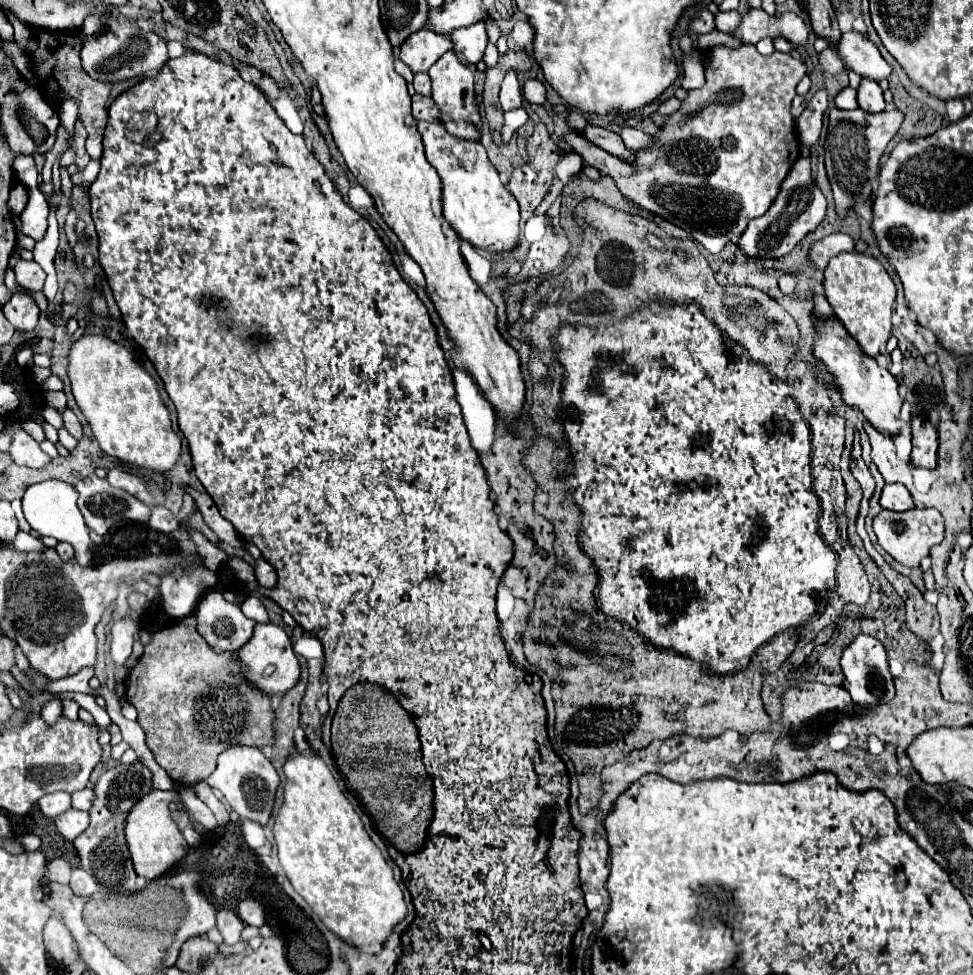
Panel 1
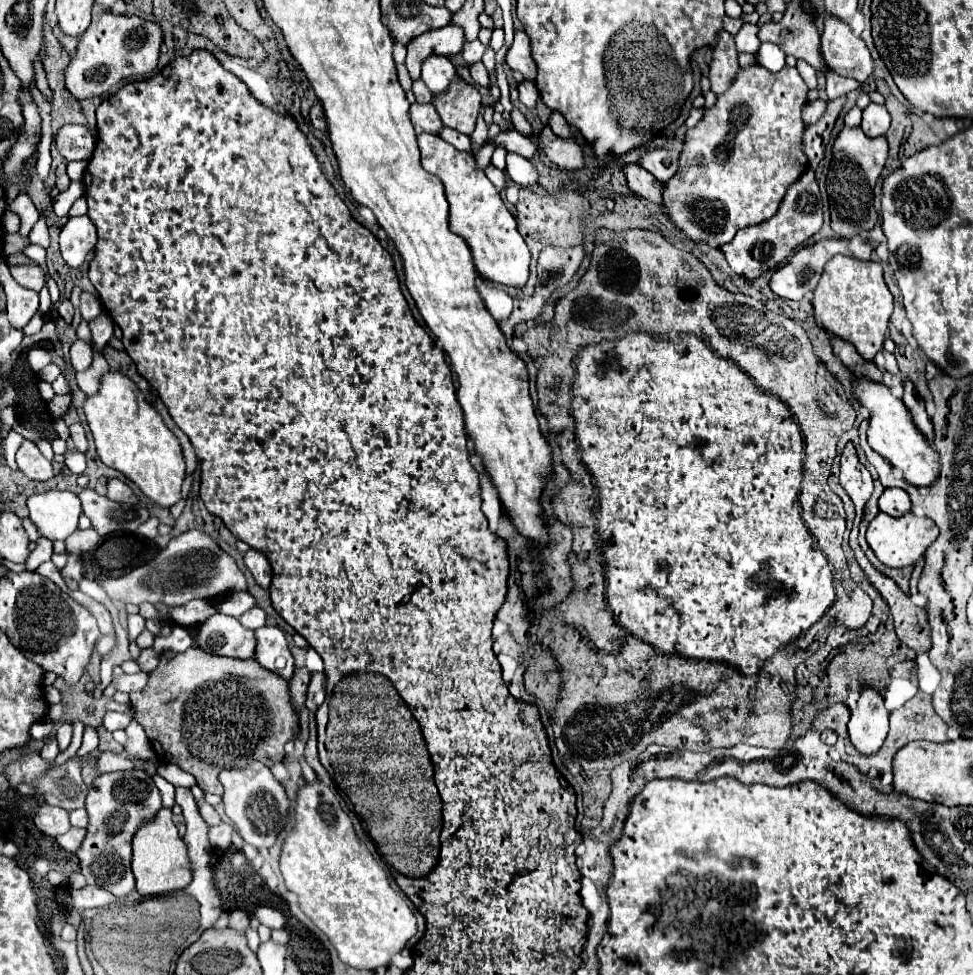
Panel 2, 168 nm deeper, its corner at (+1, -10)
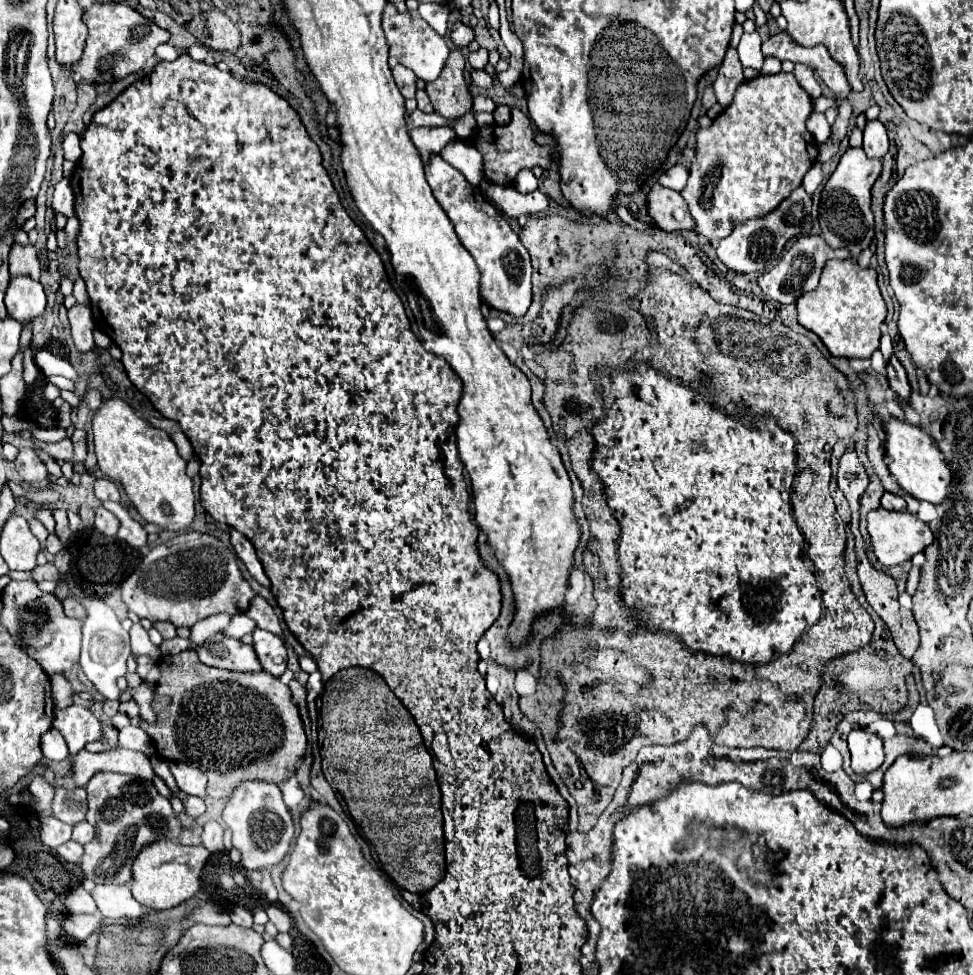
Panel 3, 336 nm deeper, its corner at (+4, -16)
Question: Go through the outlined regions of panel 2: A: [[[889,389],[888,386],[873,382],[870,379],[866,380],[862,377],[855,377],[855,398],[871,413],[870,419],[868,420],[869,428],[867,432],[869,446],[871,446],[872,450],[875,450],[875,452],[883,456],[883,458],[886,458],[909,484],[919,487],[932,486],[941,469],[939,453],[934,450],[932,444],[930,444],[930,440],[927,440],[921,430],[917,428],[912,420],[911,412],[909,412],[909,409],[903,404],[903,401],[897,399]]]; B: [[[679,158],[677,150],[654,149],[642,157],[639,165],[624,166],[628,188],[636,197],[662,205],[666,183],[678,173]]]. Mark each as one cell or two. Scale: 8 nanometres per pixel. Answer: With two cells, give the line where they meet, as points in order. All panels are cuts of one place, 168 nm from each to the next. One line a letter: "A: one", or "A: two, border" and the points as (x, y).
A: one
B: two, border (639, 165), (652, 175), (665, 183)

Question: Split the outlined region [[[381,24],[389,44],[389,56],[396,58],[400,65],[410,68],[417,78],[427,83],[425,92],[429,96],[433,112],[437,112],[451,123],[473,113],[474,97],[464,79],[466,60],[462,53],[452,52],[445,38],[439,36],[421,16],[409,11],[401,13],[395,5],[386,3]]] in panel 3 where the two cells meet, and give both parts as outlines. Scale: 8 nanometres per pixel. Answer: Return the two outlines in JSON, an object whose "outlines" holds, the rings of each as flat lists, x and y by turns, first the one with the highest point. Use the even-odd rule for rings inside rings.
{"outlines":[[[386,3,381,24,385,39,389,44,390,57,396,58,399,64,405,68,410,68,415,76,424,80,425,83,430,83,440,76,448,55,452,51,448,48,445,38,439,36,421,16,409,11,401,13,399,9,395,8,395,5]],[[451,52,440,76,425,87,433,112,437,112,451,123,473,113,474,97,464,79,465,61,462,53]]]}

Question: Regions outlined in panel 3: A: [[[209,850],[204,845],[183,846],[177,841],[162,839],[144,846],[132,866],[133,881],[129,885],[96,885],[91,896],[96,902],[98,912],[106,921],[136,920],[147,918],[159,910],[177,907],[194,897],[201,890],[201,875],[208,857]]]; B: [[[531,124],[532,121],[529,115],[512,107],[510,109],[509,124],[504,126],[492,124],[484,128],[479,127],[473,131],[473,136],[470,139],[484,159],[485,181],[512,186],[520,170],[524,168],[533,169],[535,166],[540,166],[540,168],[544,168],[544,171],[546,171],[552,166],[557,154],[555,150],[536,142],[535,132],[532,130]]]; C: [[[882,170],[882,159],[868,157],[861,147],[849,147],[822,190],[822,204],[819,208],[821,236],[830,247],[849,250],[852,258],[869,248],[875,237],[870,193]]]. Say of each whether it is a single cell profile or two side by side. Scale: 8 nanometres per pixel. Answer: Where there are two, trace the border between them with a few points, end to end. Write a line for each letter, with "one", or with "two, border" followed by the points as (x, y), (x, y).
A: two, border (130, 884), (131, 894), (152, 911)
B: one
C: one

